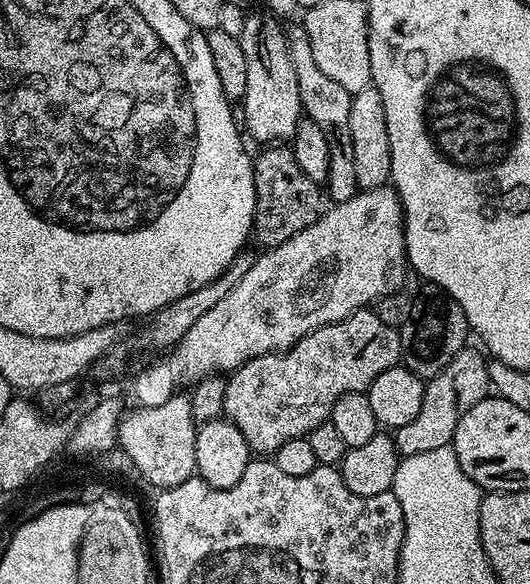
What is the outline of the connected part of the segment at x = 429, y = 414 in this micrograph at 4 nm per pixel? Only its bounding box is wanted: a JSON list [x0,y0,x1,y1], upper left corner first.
[396,346,490,456]

